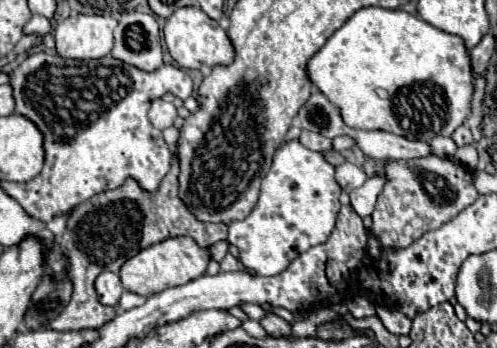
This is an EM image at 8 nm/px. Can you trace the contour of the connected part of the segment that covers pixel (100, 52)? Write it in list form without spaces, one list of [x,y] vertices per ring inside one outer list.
[[[71,15],[55,27],[57,53],[67,59],[101,59],[111,53],[117,21],[103,15]]]

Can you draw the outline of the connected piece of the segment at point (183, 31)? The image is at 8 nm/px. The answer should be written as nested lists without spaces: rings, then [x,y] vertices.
[[[181,7],[165,21],[165,43],[169,47],[171,57],[177,61],[183,69],[201,69],[205,67],[217,67],[217,65],[231,65],[235,59],[233,43],[227,35],[227,31],[207,17],[199,7]]]

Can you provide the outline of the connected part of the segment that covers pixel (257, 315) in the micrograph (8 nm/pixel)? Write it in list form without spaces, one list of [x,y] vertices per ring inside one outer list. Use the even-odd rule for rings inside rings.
[[[241,303],[239,307],[243,309],[243,313],[247,313],[247,317],[251,317],[251,319],[255,319],[255,321],[261,321],[263,315],[265,315],[265,309],[261,309],[261,307],[255,305],[255,303]]]

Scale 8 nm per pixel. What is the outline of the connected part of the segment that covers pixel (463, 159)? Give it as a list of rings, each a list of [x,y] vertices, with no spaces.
[[[467,145],[467,147],[457,149],[455,159],[457,159],[459,163],[463,163],[463,167],[467,167],[467,169],[471,169],[471,171],[477,167],[477,151],[475,151],[473,145]]]

